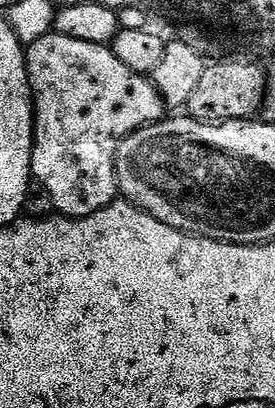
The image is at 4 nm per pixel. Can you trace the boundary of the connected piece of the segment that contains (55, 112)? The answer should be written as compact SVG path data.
M49 33L26 47L27 79L31 85L31 101L35 104L35 135L31 153L31 176L53 199L55 214L64 218L84 218L101 212L116 201L119 185L115 175L115 153L123 140L142 126L162 122L165 117L163 98L154 82L145 74L125 68L110 45L89 44L89 40L73 40L73 36Z

